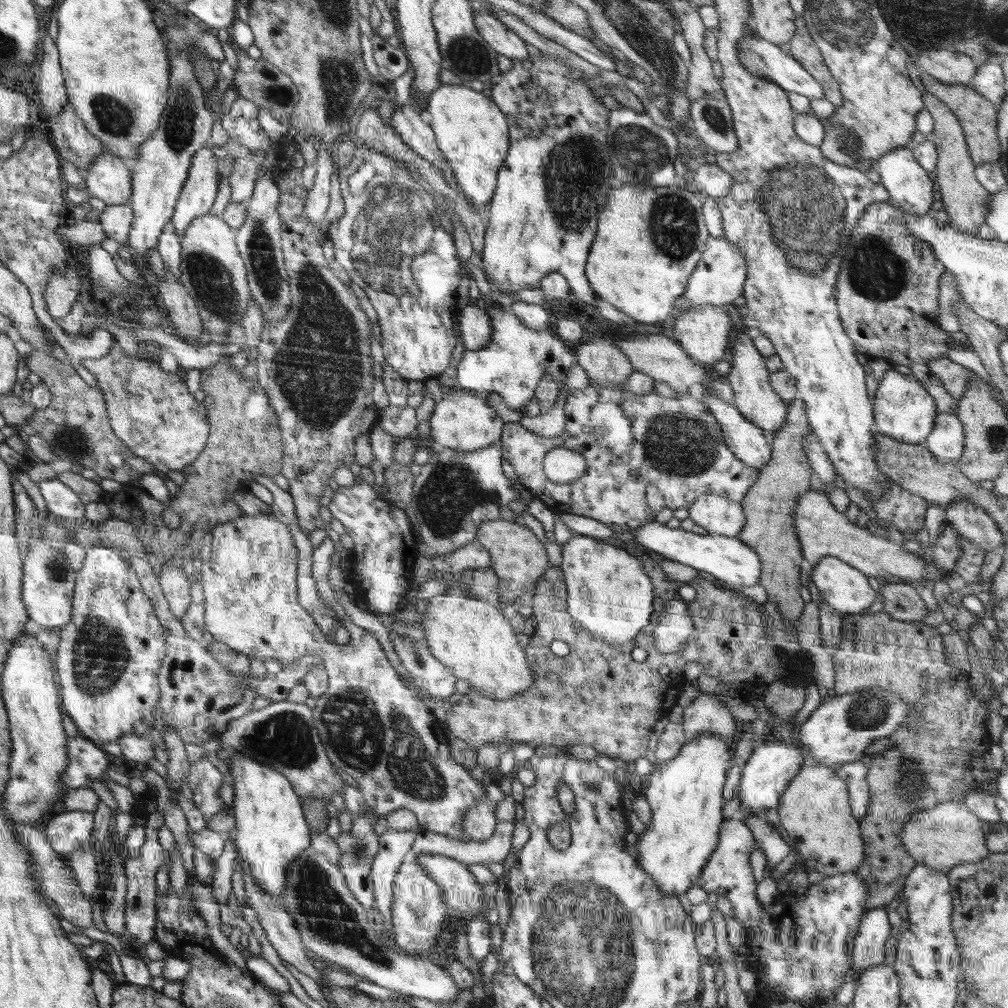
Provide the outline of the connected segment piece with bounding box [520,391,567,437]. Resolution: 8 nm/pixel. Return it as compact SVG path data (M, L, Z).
M560 391L552 408L548 412L540 413L537 416L528 416L524 413L521 418L521 425L543 437L553 437L559 435L565 427L565 404L567 392Z

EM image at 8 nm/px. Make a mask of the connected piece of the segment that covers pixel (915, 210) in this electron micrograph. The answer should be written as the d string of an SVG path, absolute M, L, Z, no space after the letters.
M906 147L898 148L886 153L877 162L875 168L880 174L882 186L888 191L889 200L902 211L908 211L910 215L926 215L931 212L930 207L934 201L933 193L936 187L930 180L927 170L916 163L914 154Z

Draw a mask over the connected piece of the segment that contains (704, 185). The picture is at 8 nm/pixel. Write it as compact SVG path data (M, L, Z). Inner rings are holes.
M702 164L693 169L694 184L707 196L720 198L728 194L732 177L716 164Z

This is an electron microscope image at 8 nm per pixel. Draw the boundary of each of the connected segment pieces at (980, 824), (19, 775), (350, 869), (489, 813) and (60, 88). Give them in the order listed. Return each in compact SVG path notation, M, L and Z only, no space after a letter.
M942 802L931 809L912 816L901 828L900 840L917 864L948 873L962 863L983 860L990 854L986 849L985 834L988 824L980 820L964 802Z
M22 634L16 640L16 646L8 651L8 670L4 670L4 702L8 702L8 718L12 718L11 755L12 782L8 783L8 790L4 789L1 798L1 810L14 823L38 824L44 820L46 810L52 808L58 798L62 797L62 785L59 781L67 765L67 742L64 728L62 728L62 714L58 704L58 690L52 674L50 656L44 646L36 640L35 635Z
M368 815L354 816L351 829L349 833L341 831L341 833L334 837L333 840L338 844L340 849L340 860L337 866L346 876L347 886L350 887L351 893L359 899L359 903L370 910L375 906L375 891L373 880L371 879L371 869L373 868L373 861L376 854L380 851L379 836L374 831L371 818Z
M496 781L488 785L487 797L477 800L463 817L463 831L474 840L488 840L498 824L494 808L498 806L504 795L507 794L498 787Z
M50 35L41 44L41 61L39 62L38 95L49 116L58 116L66 104L69 104L63 70L59 63L59 50Z

